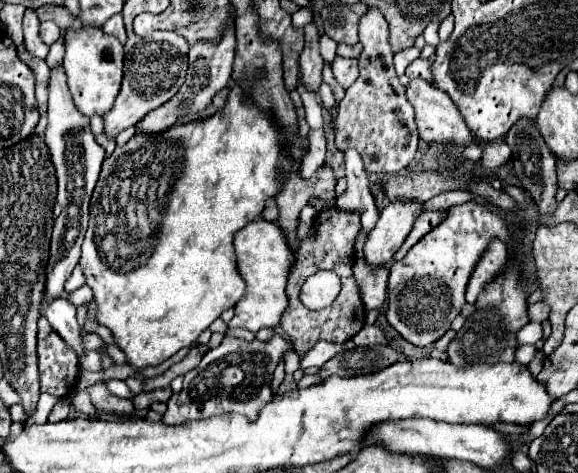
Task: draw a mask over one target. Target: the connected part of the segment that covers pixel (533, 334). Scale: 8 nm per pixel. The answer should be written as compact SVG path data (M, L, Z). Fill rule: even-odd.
M528 323L528 325L524 325L518 333L516 333L516 341L520 343L520 345L534 345L538 339L542 337L542 327L540 327L540 323Z

